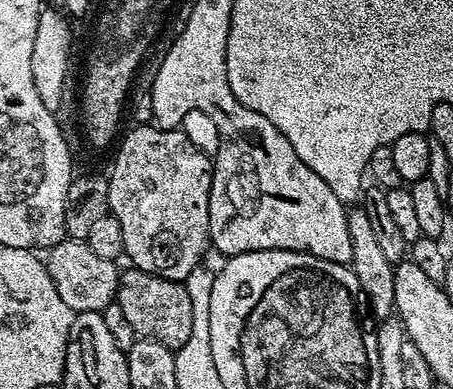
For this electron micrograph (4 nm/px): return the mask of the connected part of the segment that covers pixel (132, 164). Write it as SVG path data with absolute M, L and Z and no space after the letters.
M154 124L143 125L140 129L135 129L123 142L118 142L119 150L115 153L115 162L111 165L111 173L109 172L109 195L107 196L107 207L110 216L117 219L117 223L121 223L121 239L123 240L123 251L128 261L134 268L141 271L149 271L158 277L165 279L173 279L174 281L186 282L189 271L193 271L193 267L197 267L204 260L203 257L209 253L211 245L211 236L209 235L209 191L211 190L211 170L213 161L210 156L206 157L185 134L179 129L163 129L167 127L156 127Z

